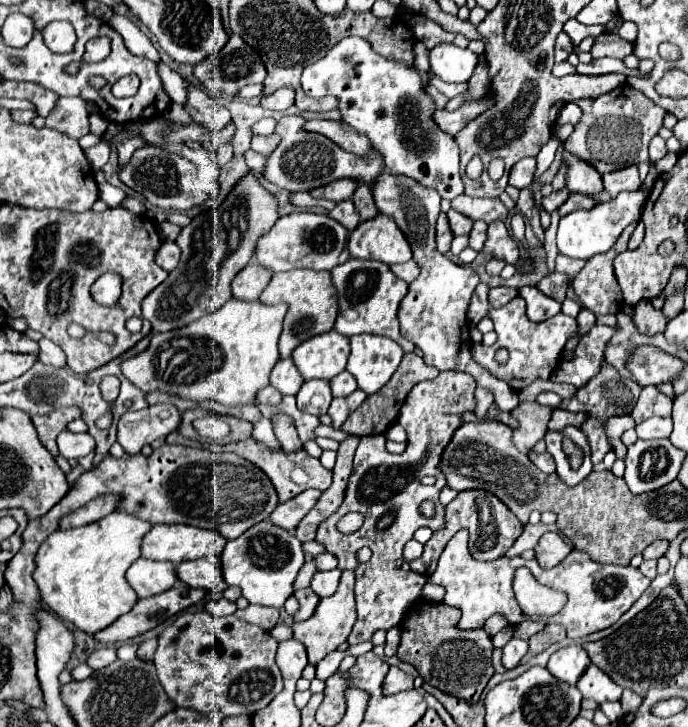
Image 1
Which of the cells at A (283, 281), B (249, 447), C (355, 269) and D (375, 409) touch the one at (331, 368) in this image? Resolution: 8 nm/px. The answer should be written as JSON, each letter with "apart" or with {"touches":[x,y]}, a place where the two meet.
{"A":{"touches":[308,338]},"B":"apart","C":{"touches":[340,333]},"D":"apart"}

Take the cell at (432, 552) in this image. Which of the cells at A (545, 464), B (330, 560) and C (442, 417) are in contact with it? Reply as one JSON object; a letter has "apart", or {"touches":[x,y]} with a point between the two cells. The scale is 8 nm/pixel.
{"A":"apart","B":"apart","C":{"touches":[444,520]}}

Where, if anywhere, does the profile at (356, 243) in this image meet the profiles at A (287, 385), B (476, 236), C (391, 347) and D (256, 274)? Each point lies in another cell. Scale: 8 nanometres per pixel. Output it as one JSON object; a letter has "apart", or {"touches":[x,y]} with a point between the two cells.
{"A":"apart","B":"apart","C":"apart","D":"apart"}

